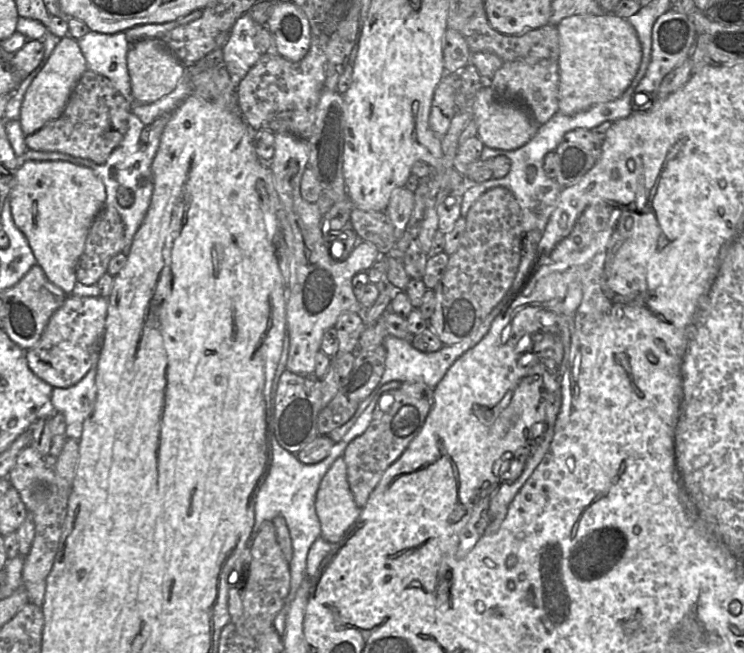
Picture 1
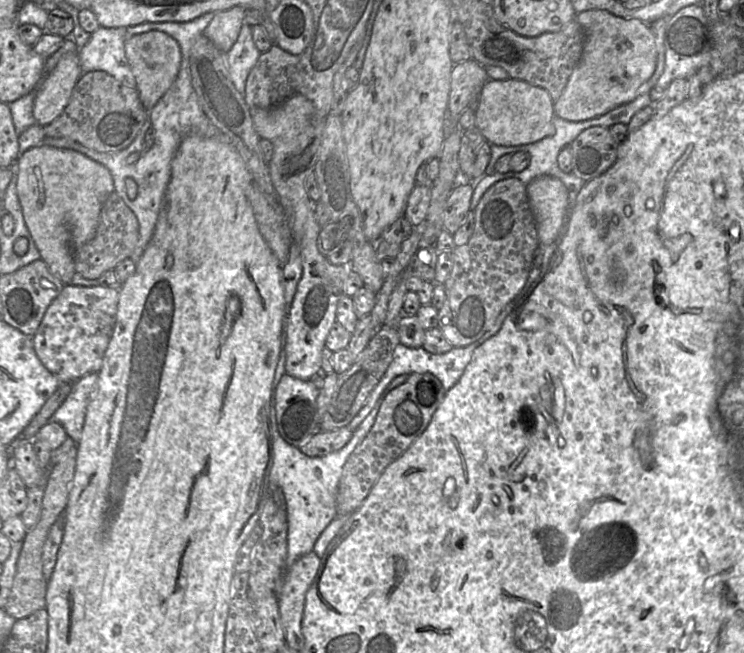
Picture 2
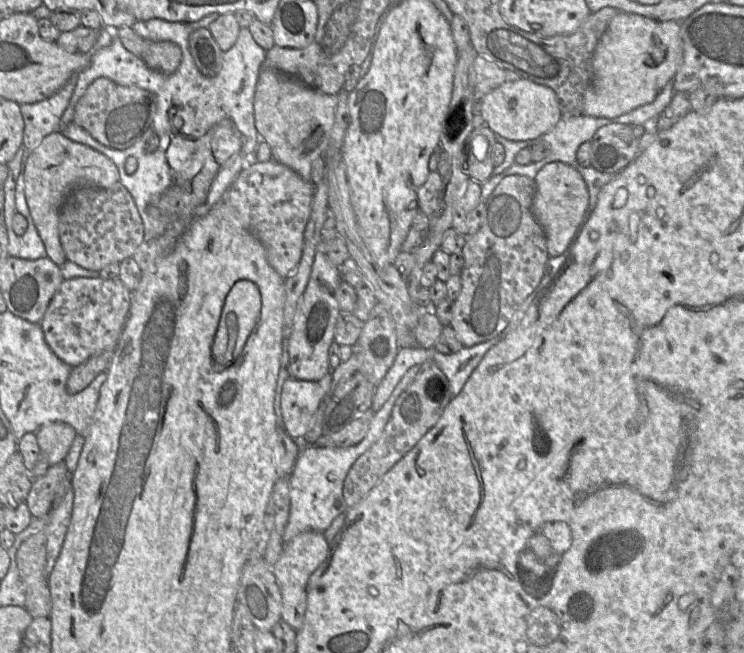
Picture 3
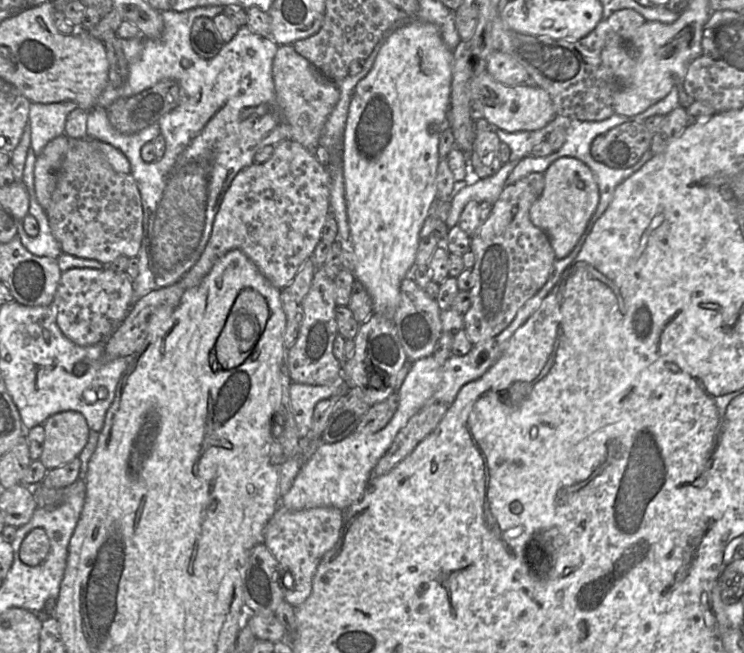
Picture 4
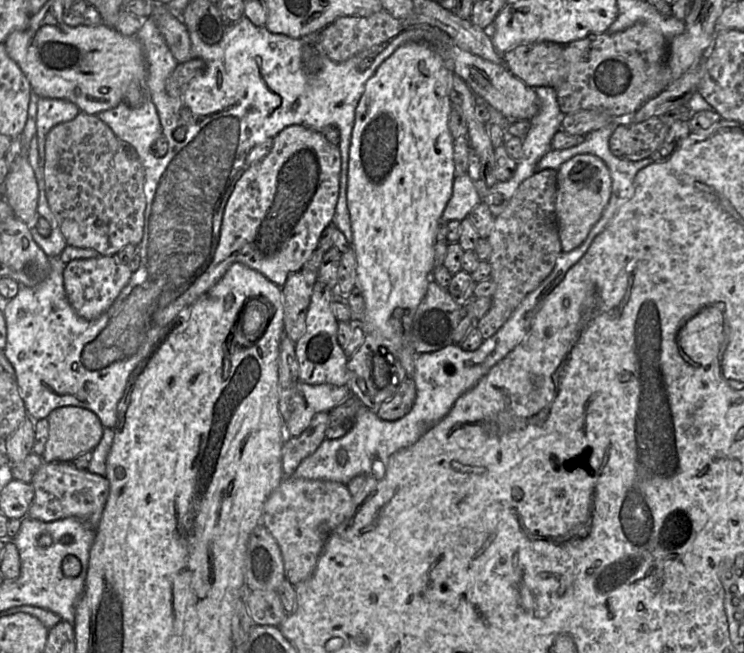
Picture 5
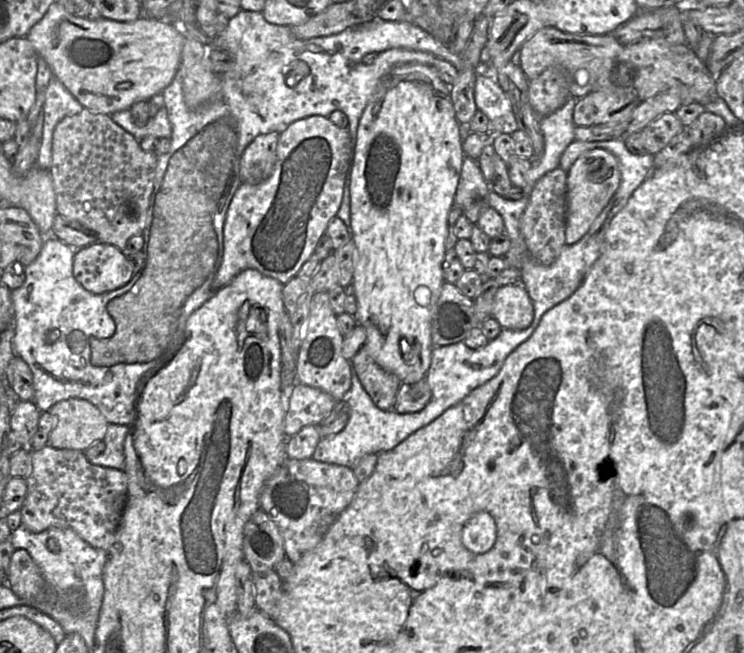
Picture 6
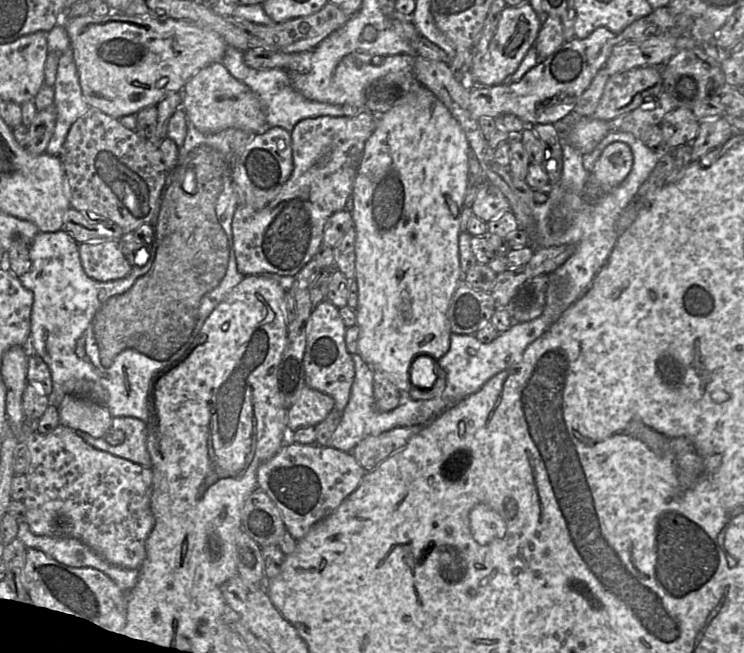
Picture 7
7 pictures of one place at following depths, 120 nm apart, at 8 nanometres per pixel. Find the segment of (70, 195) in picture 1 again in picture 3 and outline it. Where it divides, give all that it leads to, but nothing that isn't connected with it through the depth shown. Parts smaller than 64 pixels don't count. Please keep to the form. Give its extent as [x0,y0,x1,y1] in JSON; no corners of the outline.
[24,132,119,266]

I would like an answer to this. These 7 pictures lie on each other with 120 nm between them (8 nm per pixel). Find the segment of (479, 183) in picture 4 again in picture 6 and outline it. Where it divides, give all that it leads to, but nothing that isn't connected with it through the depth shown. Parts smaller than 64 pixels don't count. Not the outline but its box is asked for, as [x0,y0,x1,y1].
[522,98,577,197]

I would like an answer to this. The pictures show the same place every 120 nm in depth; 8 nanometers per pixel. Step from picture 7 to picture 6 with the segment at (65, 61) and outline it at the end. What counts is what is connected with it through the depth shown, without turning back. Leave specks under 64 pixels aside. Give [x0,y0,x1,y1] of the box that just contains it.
[36,76,83,170]

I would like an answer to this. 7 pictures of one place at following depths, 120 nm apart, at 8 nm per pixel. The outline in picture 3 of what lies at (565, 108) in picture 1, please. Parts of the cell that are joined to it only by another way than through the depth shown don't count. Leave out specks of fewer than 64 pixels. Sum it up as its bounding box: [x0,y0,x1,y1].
[583,12,683,118]

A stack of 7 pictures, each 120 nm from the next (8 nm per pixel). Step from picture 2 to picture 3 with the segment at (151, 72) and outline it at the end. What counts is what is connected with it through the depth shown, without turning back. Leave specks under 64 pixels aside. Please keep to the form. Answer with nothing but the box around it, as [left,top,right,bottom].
[114,27,182,74]

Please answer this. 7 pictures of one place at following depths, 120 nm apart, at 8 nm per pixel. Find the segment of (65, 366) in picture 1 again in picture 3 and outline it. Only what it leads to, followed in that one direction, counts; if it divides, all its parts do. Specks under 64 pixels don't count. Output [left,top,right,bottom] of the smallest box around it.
[40,277,130,368]

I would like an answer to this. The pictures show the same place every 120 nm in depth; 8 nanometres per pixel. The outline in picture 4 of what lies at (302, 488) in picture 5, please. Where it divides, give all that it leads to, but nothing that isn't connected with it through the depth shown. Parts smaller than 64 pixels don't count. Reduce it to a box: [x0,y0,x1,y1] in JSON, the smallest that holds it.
[263,507,343,607]

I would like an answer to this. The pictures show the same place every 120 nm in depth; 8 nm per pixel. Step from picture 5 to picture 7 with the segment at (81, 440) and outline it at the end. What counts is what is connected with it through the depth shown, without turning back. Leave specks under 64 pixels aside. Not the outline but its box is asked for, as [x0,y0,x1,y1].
[57,396,113,438]

